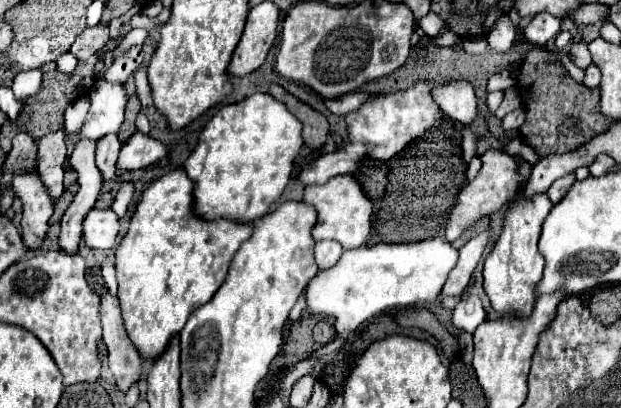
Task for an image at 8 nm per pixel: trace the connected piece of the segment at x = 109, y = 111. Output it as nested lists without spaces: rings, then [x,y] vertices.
[[[98,79],[90,91],[90,109],[82,127],[82,133],[68,137],[72,145],[78,143],[82,137],[100,139],[108,133],[118,133],[124,111],[128,103],[128,93],[124,83],[110,83],[106,79]]]

